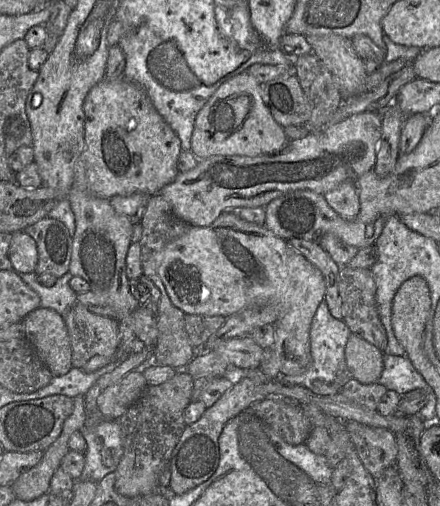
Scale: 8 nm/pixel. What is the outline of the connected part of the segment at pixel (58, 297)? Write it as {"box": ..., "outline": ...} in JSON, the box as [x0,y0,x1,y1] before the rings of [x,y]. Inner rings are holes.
{"box":[21,271,77,314],"outline":[[[68,271],[57,279],[54,285],[46,287],[37,281],[37,274],[21,273],[22,280],[40,297],[40,306],[65,314],[76,302],[77,293],[70,287],[69,281],[73,275]]]}

